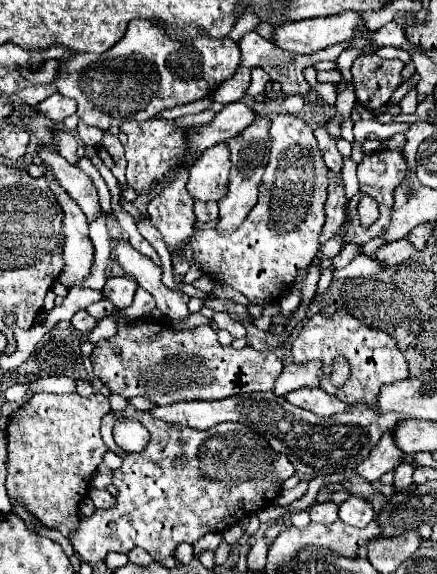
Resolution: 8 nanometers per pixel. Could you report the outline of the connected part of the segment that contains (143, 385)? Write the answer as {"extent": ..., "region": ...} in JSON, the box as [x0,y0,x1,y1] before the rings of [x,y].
{"extent":[92,320,284,404],"region":[[[126,320],[118,324],[118,334],[96,344],[92,352],[94,376],[112,392],[126,400],[146,396],[154,404],[182,400],[220,400],[248,392],[270,392],[284,364],[274,352],[258,352],[250,346],[234,350],[220,346],[210,326],[172,332],[152,320]]]}

